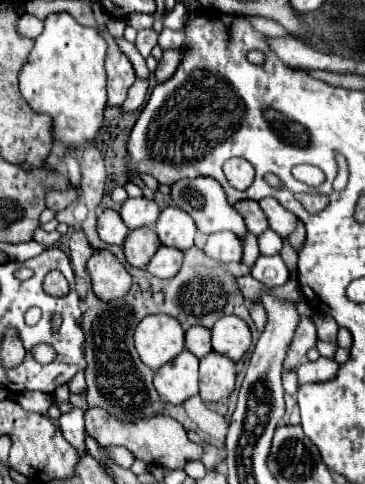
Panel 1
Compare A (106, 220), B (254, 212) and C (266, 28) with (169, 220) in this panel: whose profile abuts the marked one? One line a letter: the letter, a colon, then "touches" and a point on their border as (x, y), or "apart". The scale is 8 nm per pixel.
A: apart
B: apart
C: apart

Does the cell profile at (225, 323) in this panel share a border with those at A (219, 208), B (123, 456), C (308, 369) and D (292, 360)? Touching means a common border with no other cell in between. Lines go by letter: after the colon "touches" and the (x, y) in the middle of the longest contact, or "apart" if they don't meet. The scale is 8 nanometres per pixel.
A: apart
B: apart
C: apart
D: apart

